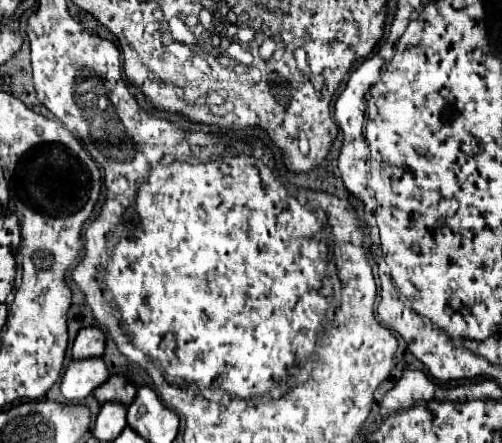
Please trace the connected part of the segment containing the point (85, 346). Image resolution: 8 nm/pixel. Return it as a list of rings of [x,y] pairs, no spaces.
[[[88,326],[88,328],[82,328],[78,332],[74,346],[72,346],[72,356],[74,356],[74,360],[90,358],[90,356],[102,356],[104,346],[106,346],[104,330],[98,326]]]

